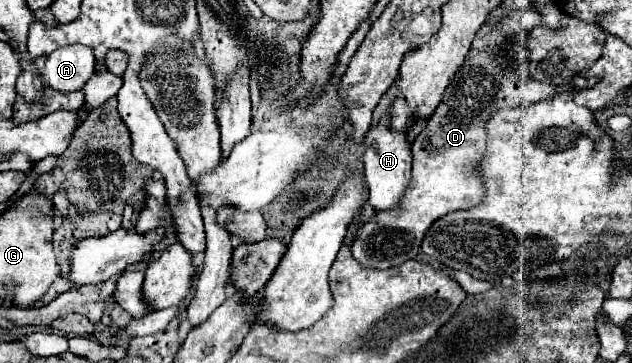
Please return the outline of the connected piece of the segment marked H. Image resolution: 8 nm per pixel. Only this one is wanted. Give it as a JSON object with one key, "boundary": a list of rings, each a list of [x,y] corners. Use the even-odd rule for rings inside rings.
{"boundary":[[[381,119],[377,127],[371,127],[365,133],[363,145],[365,145],[363,165],[365,165],[365,181],[369,185],[369,205],[377,211],[393,209],[397,201],[403,197],[407,183],[411,179],[411,145],[407,141],[407,135],[387,129],[387,119]]]}

